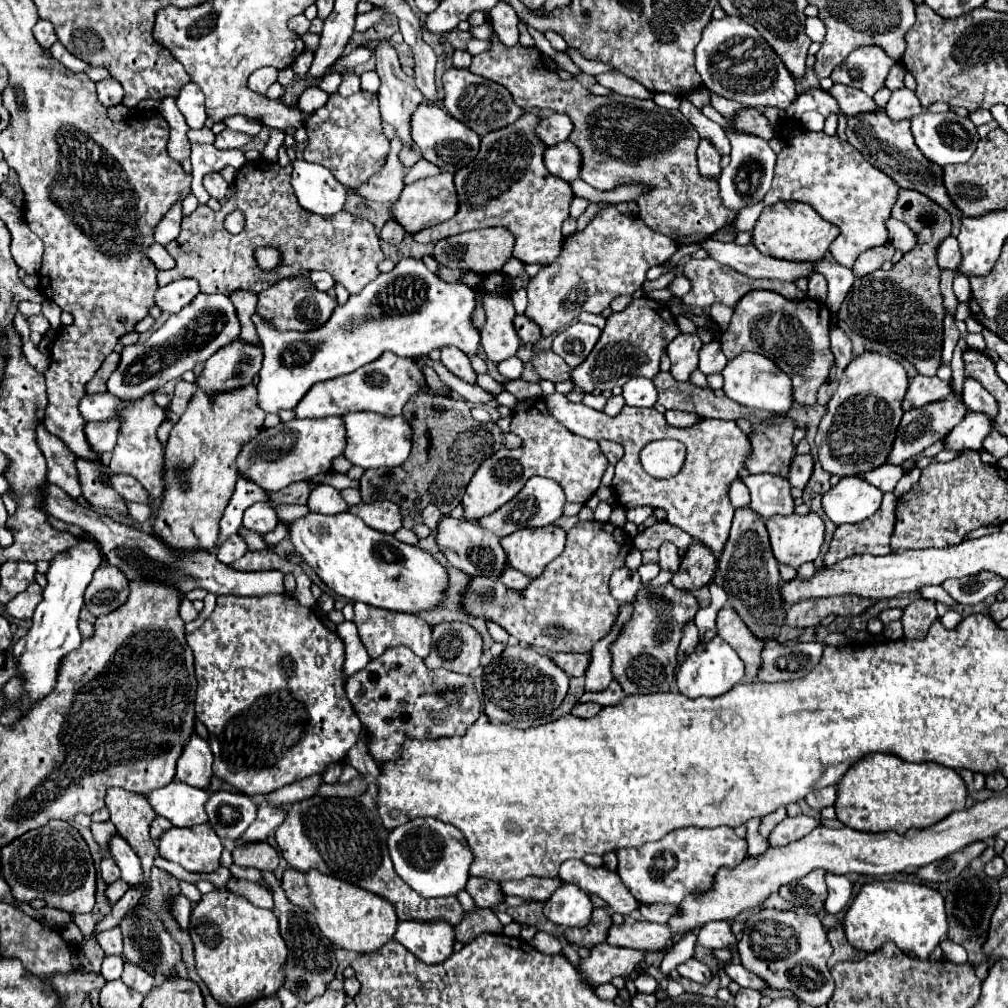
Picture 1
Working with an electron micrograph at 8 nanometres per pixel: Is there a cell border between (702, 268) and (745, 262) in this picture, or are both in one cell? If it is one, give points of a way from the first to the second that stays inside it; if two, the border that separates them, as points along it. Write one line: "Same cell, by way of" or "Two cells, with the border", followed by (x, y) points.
Two cells, with the border (710, 258), (715, 259), (716, 262), (722, 263), (724, 266), (731, 267), (732, 270), (740, 271), (743, 275), (747, 275), (747, 277), (795, 282)

